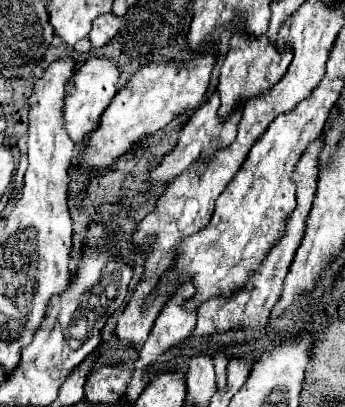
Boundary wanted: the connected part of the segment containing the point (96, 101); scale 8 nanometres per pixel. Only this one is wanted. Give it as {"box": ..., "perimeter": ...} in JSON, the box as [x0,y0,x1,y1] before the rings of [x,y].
{"box":[63,58,117,144],"perimeter":[[[91,58],[83,66],[75,70],[71,76],[67,88],[65,88],[65,106],[63,106],[63,120],[65,120],[65,130],[69,138],[75,144],[81,144],[87,140],[87,136],[99,126],[101,114],[105,108],[111,104],[113,96],[117,94],[117,64],[107,58]]]}

